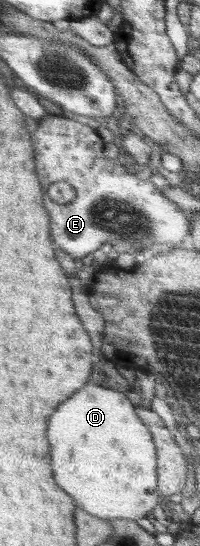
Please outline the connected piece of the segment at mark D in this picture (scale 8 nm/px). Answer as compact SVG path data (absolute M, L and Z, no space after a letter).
M90 383L84 391L78 391L60 411L52 417L50 435L56 463L56 479L72 497L78 499L80 507L102 519L144 519L165 501L159 490L159 451L151 427L140 419L137 406L124 392L115 388Z

